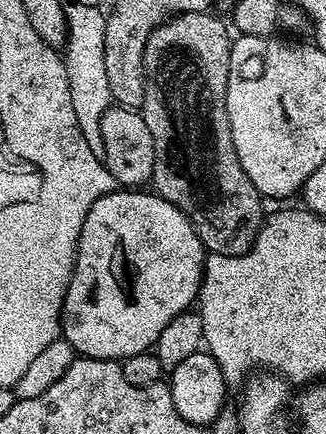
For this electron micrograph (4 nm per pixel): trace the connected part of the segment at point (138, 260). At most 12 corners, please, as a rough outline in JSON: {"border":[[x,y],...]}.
{"border":[[157,192],[84,216],[61,337],[145,354],[195,305],[207,251]]}

